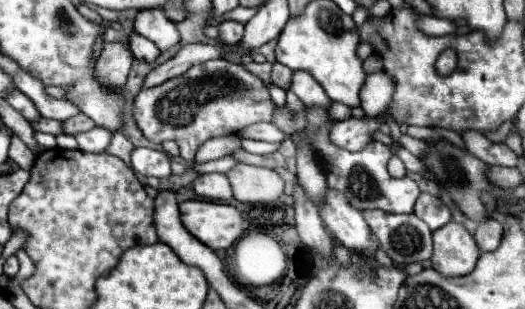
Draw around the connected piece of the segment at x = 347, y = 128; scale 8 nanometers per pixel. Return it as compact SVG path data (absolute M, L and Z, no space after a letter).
M348 118L348 120L338 120L332 126L330 132L330 140L336 142L336 146L342 146L344 150L350 152L358 152L362 150L362 146L366 146L366 142L372 142L372 136L380 130L380 126L384 124L384 120L380 118Z

